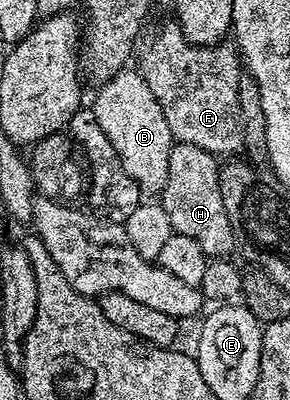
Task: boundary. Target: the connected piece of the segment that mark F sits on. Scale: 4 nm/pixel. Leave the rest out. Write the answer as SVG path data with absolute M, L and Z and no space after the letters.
M169 21L165 23L157 32L153 35L153 40L146 45L145 48L140 48L139 59L141 55L141 64L139 64L139 70L143 81L147 81L147 89L151 89L151 93L155 93L155 101L159 101L159 109L163 109L163 118L167 121L167 129L171 129L174 140L179 143L190 143L191 145L199 145L199 149L207 149L212 155L218 157L224 156L225 147L242 146L242 132L239 130L238 119L240 117L240 107L237 104L237 79L243 74L243 64L241 56L237 50L237 44L233 41L222 41L216 43L214 47L200 47L194 43L189 43L181 32L181 26L175 21Z

